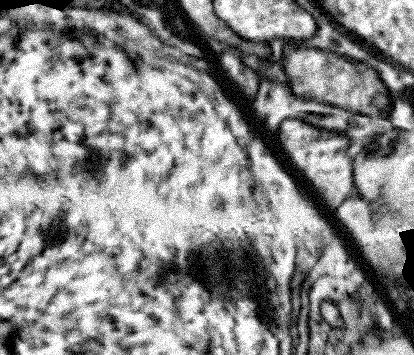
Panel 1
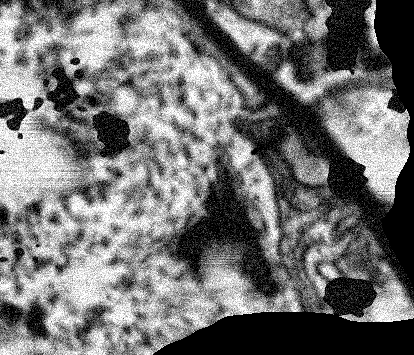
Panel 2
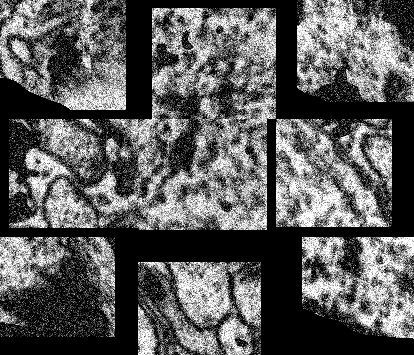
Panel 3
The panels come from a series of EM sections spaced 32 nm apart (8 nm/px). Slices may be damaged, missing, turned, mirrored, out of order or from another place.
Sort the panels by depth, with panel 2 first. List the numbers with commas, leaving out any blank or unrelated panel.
2, 3, 1

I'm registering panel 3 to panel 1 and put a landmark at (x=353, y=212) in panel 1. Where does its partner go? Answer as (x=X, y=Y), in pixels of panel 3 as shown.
(x=236, y=332)

